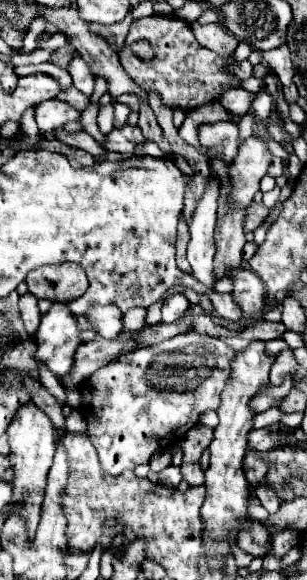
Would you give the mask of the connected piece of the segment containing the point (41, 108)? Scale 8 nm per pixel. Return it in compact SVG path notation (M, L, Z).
M57 98L53 100L45 100L41 104L37 104L35 108L35 118L39 124L39 130L43 132L51 132L55 128L65 126L71 120L79 120L81 118L81 110L73 108L67 102L61 102Z

